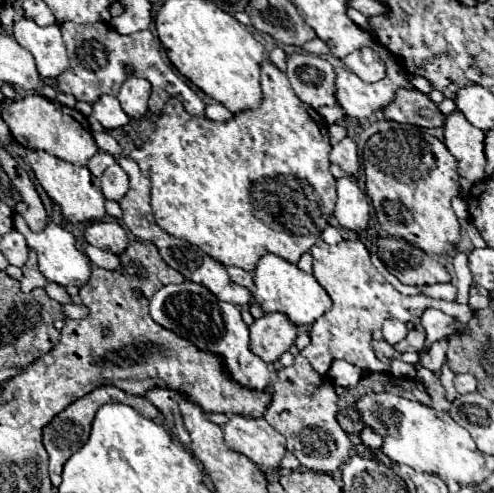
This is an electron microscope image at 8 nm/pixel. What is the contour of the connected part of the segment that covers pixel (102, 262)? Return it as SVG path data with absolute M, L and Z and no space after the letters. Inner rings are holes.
M82 242L82 252L88 256L88 260L94 264L94 266L100 266L100 268L120 268L120 260L116 254L112 252L106 252L106 250L100 250L88 242Z

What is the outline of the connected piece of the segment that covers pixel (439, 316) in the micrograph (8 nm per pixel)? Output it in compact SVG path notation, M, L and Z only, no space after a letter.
M426 308L422 318L420 318L420 324L426 332L428 344L442 340L442 338L446 338L448 334L454 332L454 318L444 314L442 310L436 310L436 308Z

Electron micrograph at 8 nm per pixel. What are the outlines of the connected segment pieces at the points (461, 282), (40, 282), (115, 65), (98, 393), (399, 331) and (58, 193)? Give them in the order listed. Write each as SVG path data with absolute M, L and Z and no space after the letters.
M456 252L454 256L454 272L458 276L458 296L456 296L456 302L458 304L468 304L468 290L472 286L472 272L468 268L468 260L466 260L466 252Z
M30 250L30 256L28 256L28 262L22 266L22 290L24 292L30 292L34 288L44 288L46 286L46 278L38 272L38 262L36 262L36 256L34 256L34 250Z
M62 22L60 30L62 30L62 38L66 42L68 58L70 58L70 68L56 78L58 88L62 92L72 94L76 100L82 100L88 104L94 104L102 94L116 96L122 82L128 78L128 74L124 72L124 64L132 64L134 76L148 80L152 84L152 90L156 92L156 96L150 98L152 100L152 114L160 114L166 100L170 96L174 96L182 102L186 112L190 112L192 116L204 116L202 98L178 76L178 72L170 64L166 64L162 60L160 40L156 38L156 42L154 42L154 34L150 30L122 36L106 22L96 22L90 26Z
M100 386L96 390L92 390L90 394L78 398L76 402L72 402L66 410L62 410L58 416L54 416L54 420L44 428L42 432L42 442L44 442L44 448L50 456L50 462L48 462L48 470L50 472L56 472L60 474L62 472L62 466L64 462L88 440L88 434L90 434L90 424L92 424L92 418L94 418L94 412L102 406L102 404L108 404L108 402L120 402L120 404L126 404L126 406L132 406L136 412L140 412L144 418L156 418L160 412L144 398L144 396L132 396L132 394L126 394L114 386Z
M386 320L384 326L382 326L382 334L384 334L384 340L394 346L394 344L398 344L400 340L406 338L408 330L406 330L406 326L404 326L402 322L398 322L398 320Z
M28 150L28 164L32 172L36 174L38 182L46 190L46 194L62 206L62 214L68 222L96 222L106 216L105 202L102 192L94 184L94 176L86 166L74 166L70 162L64 162L56 156L50 156L48 152L38 152L38 150Z

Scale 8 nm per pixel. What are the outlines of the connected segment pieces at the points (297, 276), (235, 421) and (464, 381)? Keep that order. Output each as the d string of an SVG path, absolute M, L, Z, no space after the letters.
M266 254L258 260L258 266L254 270L254 284L256 284L254 300L262 306L262 310L264 312L282 312L296 326L314 324L332 306L330 296L316 282L316 278L312 274L302 272L298 266L282 260L276 254Z
M234 414L222 430L228 448L248 456L260 468L276 468L286 454L286 438L266 424L264 418Z
M456 374L454 388L458 394L468 394L476 390L476 378L472 374Z

